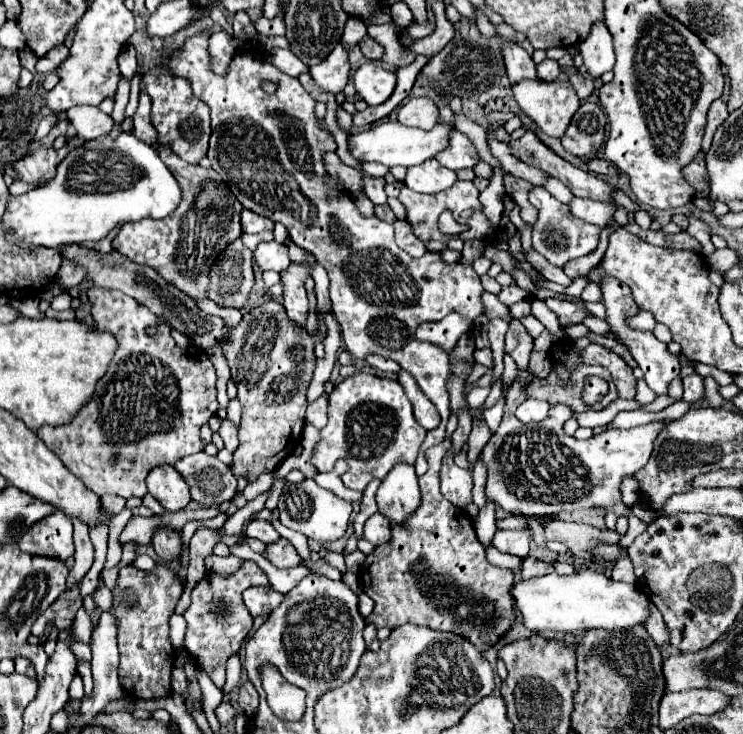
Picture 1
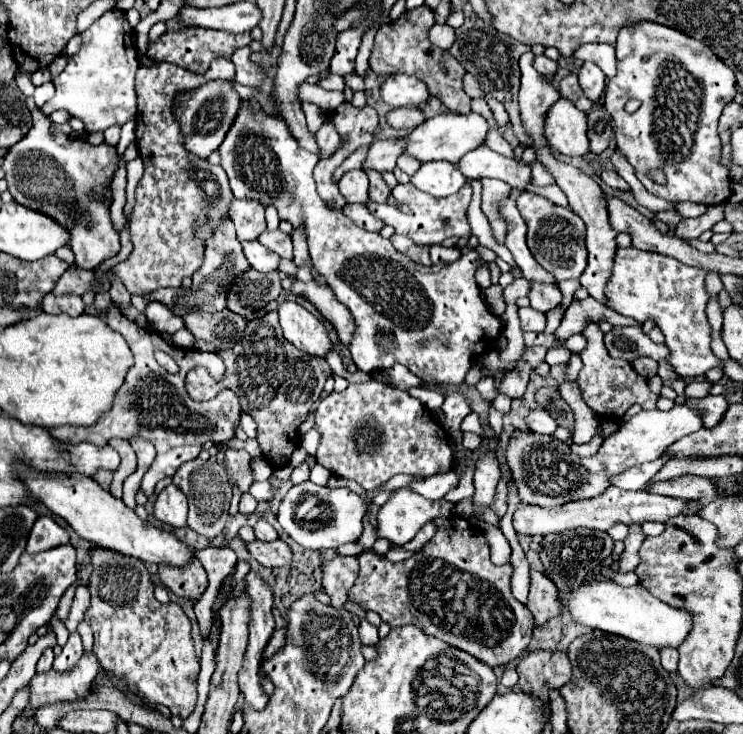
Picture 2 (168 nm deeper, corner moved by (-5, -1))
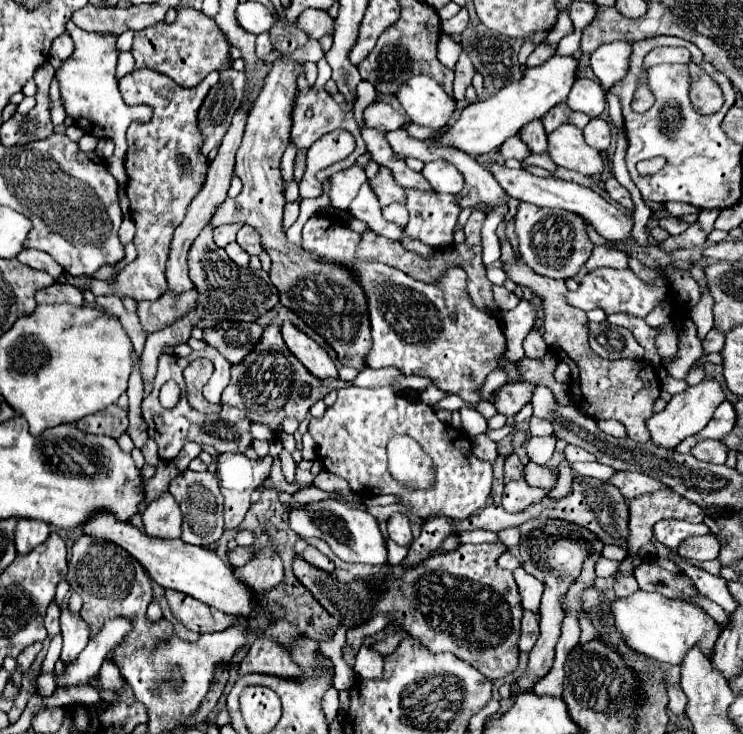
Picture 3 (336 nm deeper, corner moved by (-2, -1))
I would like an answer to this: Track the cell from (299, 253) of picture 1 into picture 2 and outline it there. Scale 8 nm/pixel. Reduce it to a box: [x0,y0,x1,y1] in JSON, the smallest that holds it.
[259,231,293,261]

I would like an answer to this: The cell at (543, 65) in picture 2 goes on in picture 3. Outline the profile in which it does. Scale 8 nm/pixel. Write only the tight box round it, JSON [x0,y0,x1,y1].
[526,41,556,67]

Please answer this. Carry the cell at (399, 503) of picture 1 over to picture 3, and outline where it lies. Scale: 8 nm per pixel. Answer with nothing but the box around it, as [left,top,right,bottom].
[388,513,412,547]

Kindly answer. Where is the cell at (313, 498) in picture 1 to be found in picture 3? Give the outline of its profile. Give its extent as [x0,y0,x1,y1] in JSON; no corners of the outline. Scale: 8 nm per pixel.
[290,501,388,565]

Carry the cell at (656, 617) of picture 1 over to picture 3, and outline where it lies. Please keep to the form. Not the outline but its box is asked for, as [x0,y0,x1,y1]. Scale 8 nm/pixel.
[668,685,688,717]

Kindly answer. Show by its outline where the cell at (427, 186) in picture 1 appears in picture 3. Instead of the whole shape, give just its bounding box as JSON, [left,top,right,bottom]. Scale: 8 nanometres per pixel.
[422,159,464,193]

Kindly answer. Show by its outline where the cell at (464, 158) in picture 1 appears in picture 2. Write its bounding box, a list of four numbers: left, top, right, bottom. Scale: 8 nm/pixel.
[457,145,531,189]

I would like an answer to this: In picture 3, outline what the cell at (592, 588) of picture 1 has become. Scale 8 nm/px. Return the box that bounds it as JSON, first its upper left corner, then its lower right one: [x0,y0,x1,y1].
[610,591,722,665]

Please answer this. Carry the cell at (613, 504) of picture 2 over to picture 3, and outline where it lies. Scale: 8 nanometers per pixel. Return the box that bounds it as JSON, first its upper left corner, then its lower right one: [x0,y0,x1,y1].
[502,479,542,513]

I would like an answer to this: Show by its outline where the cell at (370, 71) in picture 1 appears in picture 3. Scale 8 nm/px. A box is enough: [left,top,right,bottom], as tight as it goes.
[396,75,456,131]

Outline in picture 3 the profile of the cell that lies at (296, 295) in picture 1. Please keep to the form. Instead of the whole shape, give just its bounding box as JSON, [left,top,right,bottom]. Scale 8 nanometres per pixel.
[282,323,338,379]

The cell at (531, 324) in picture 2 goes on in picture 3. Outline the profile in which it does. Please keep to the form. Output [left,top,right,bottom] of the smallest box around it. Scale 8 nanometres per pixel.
[524,329,548,359]

